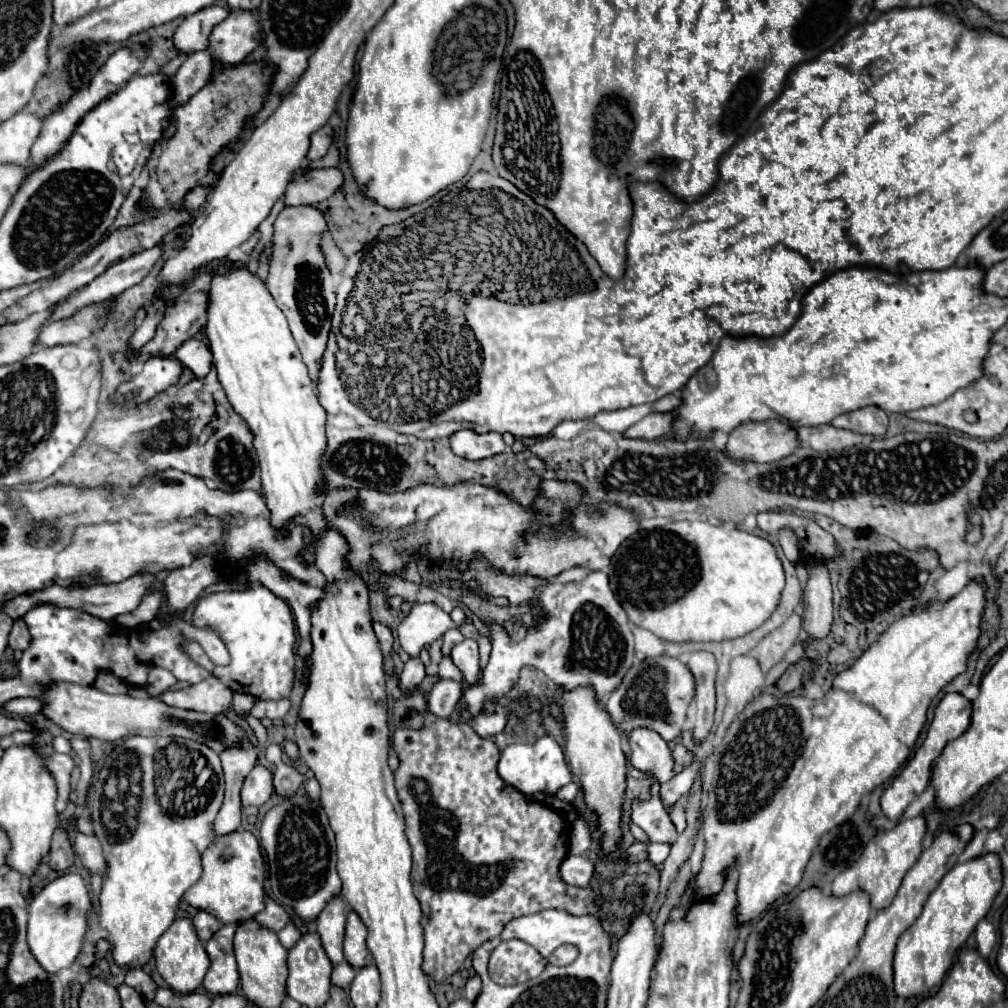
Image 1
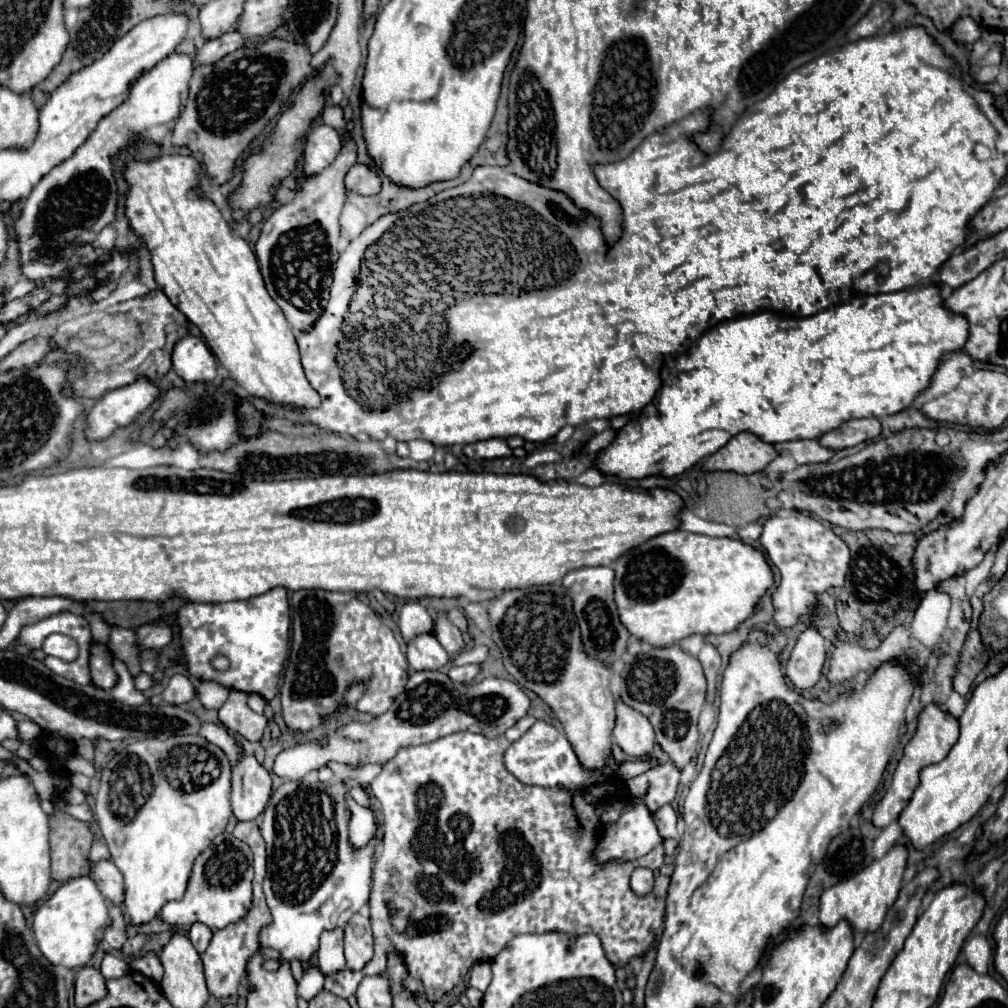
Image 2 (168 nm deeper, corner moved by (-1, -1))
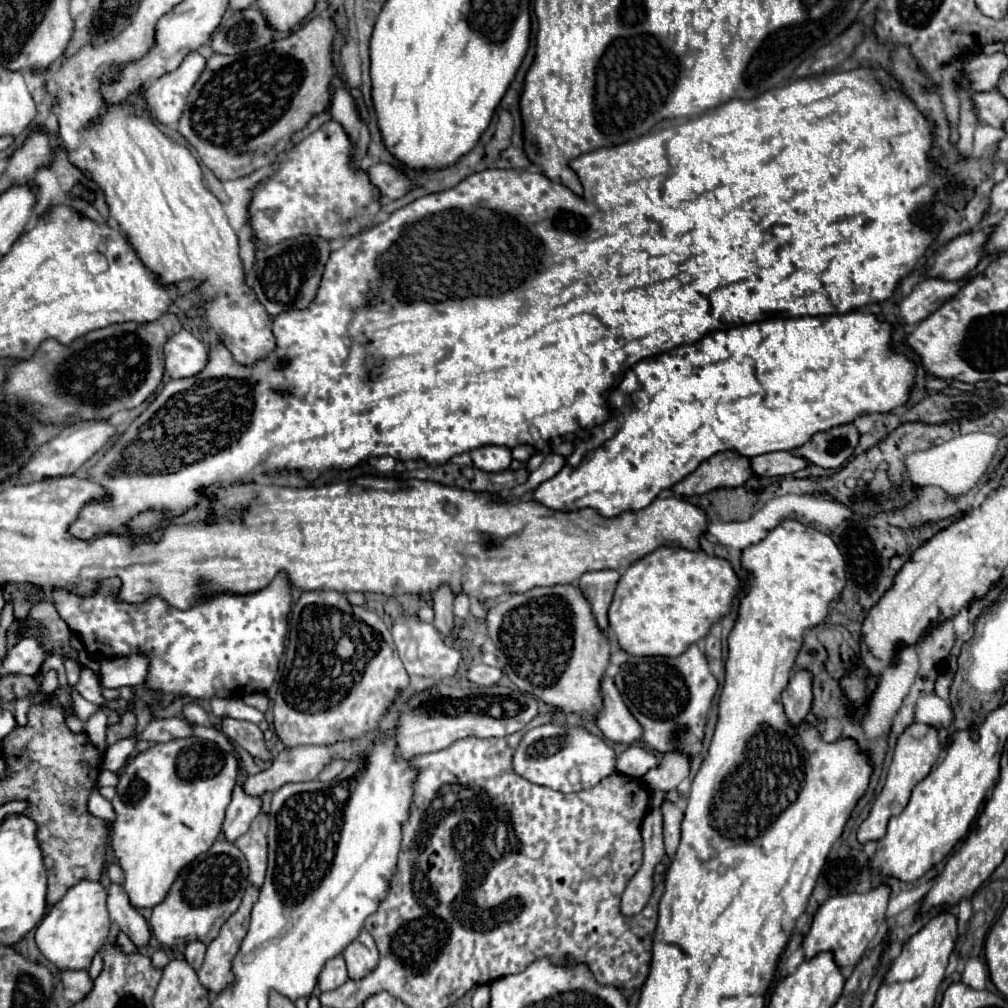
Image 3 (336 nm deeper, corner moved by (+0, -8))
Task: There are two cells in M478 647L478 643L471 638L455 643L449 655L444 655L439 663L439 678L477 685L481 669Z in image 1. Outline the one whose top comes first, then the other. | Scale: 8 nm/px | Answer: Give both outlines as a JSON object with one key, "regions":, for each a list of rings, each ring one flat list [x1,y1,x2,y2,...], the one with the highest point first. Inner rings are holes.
{"regions":[[[464,638,461,643,455,643,449,656,463,676,463,682,470,686,477,685,479,682,480,659,478,643,474,639]],[[444,655,439,664,439,678,463,682,463,676,460,669,454,665,452,658,450,658,449,655]]]}

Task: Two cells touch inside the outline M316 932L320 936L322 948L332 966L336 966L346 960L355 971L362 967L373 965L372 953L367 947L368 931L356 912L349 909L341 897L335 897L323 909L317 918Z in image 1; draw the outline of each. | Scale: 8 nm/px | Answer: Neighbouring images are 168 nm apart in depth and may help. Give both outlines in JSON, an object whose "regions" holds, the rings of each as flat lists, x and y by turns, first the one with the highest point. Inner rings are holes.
{"regions":[[[335,897,326,905,317,918,315,930,320,936,322,948,324,948,324,952,330,959,332,966,336,966,345,960,343,939,345,936,347,912,349,910,341,897]],[[350,909,347,912,343,954,345,960,355,971,367,965,373,965,372,953,367,947,367,935,368,931,362,919]]]}

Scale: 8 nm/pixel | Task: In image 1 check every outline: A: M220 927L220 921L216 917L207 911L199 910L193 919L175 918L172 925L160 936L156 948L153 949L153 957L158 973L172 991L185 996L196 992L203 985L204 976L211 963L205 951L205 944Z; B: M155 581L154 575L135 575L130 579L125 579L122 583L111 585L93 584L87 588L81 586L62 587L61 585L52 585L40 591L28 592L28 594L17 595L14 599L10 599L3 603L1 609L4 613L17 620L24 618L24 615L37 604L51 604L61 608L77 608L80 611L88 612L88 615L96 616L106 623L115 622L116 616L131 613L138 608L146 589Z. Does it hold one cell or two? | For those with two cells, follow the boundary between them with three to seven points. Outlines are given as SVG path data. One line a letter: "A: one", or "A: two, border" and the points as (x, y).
A: two, border (191, 919), (198, 938), (204, 944)
B: one

